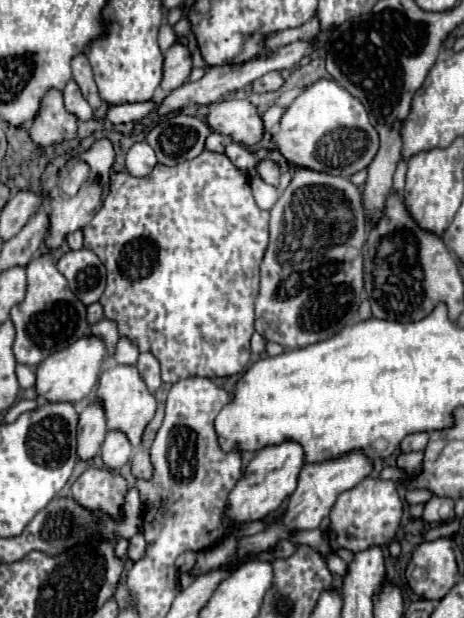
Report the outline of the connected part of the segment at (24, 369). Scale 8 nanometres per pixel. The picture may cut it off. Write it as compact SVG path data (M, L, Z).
M18 364L18 366L16 366L16 376L18 376L18 382L20 382L22 388L34 388L36 376L34 376L34 370L32 370L32 368Z

